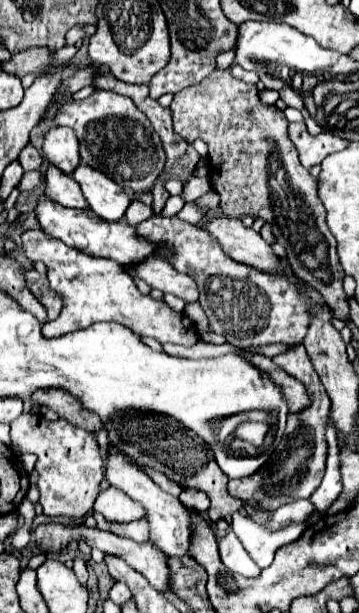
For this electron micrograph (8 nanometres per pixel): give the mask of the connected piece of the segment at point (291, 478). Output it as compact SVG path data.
M297 344L289 348L287 352L273 358L273 362L283 368L287 374L293 374L301 382L305 382L309 396L313 398L313 404L303 410L301 414L293 414L287 420L285 436L277 448L277 452L269 458L269 462L253 476L229 480L229 494L241 498L247 502L249 498L255 498L259 506L265 510L277 510L279 506L293 502L297 498L309 498L313 494L313 488L321 484L321 478L325 474L325 460L327 460L327 440L325 440L325 422L329 412L329 396L325 394L325 388L321 386L321 380L317 372L313 370L313 364L303 348L303 344Z

